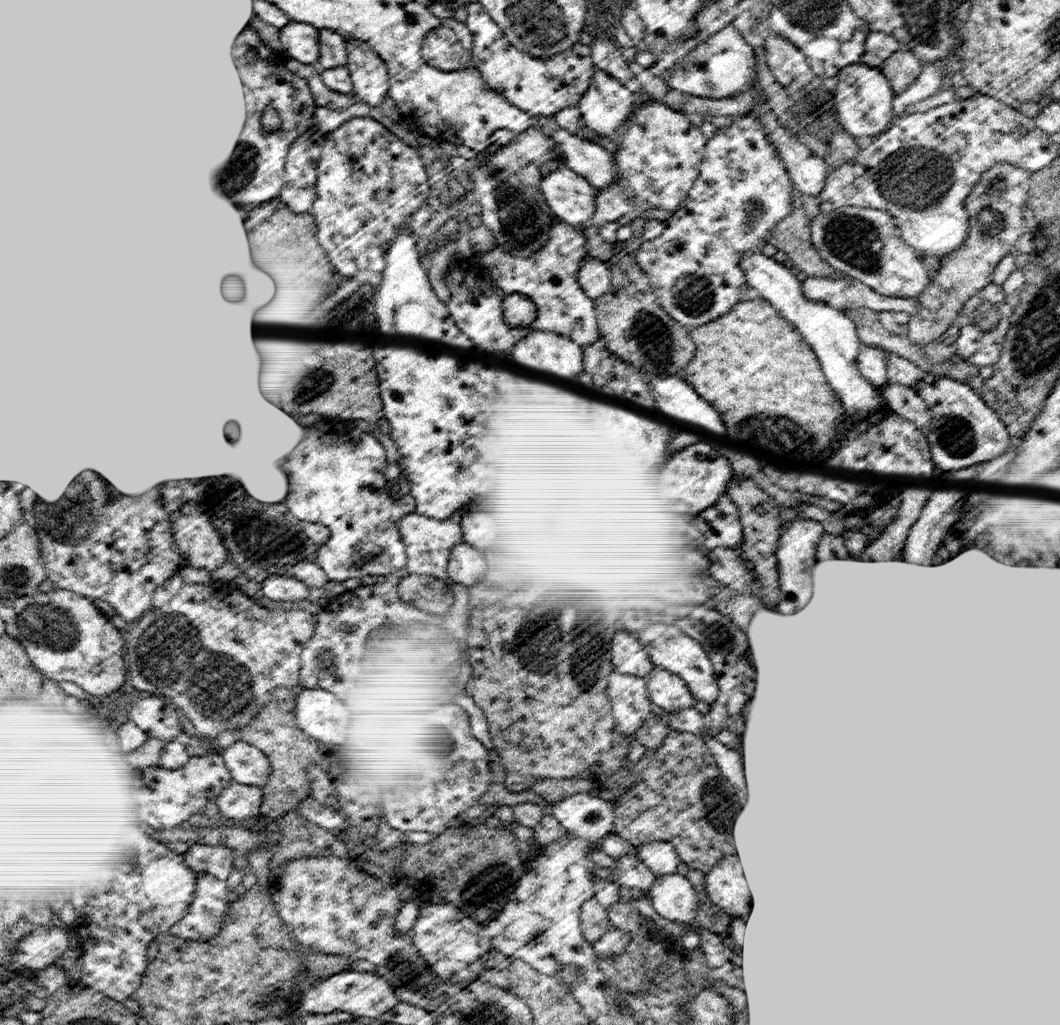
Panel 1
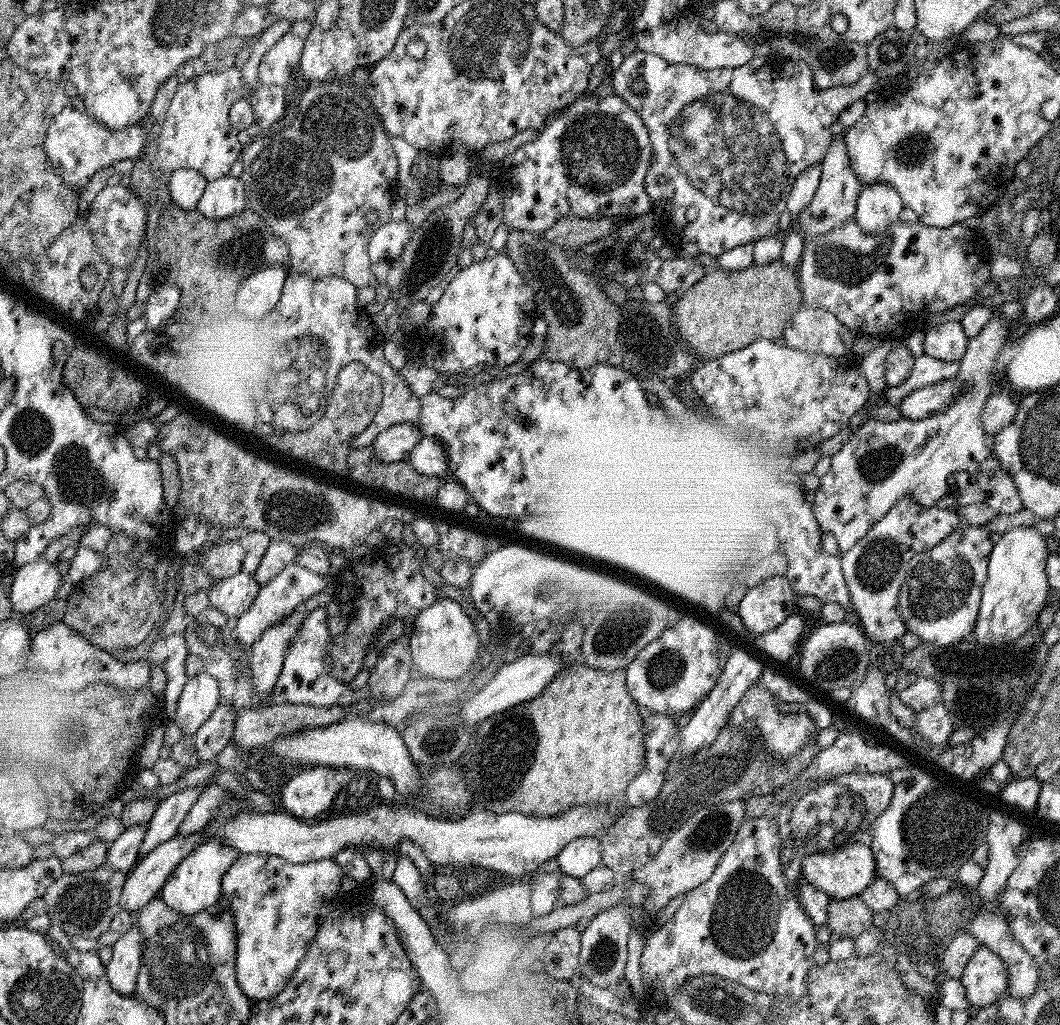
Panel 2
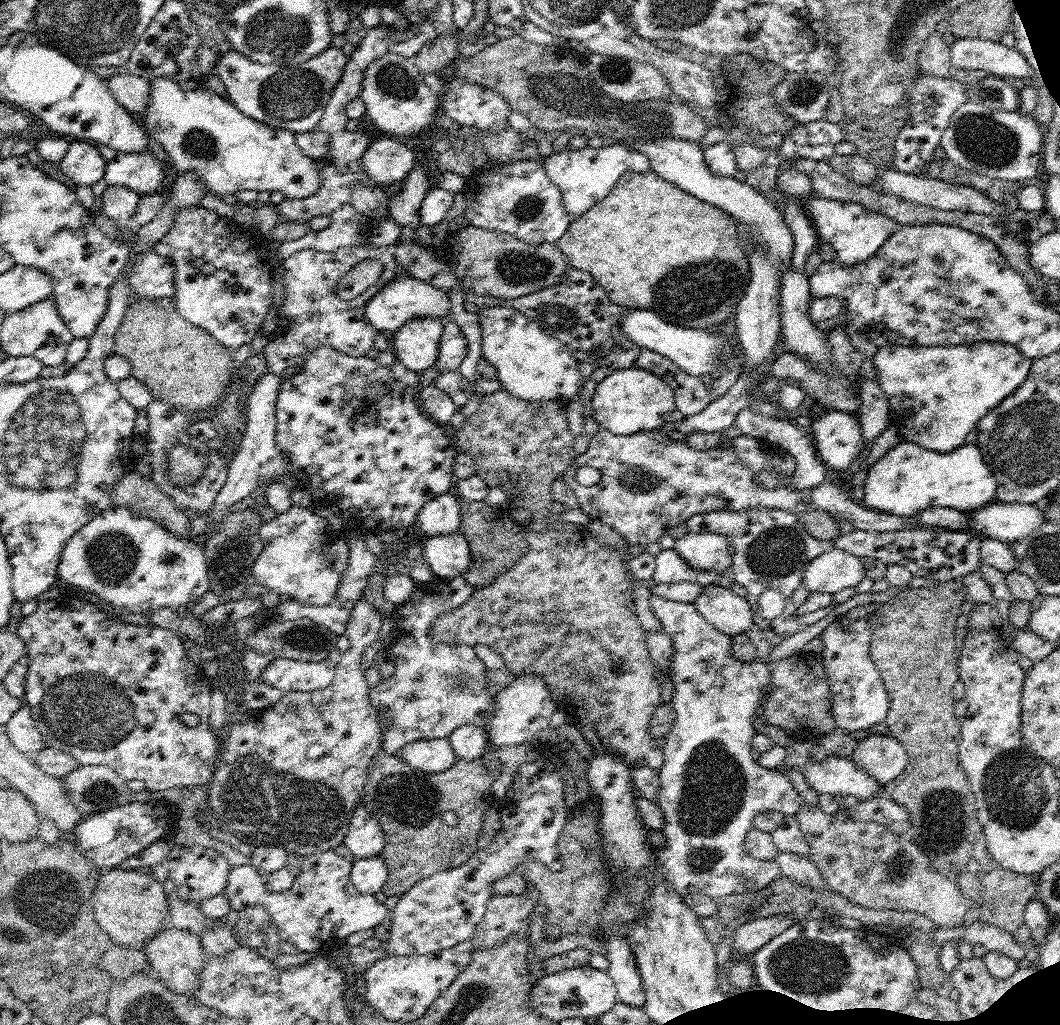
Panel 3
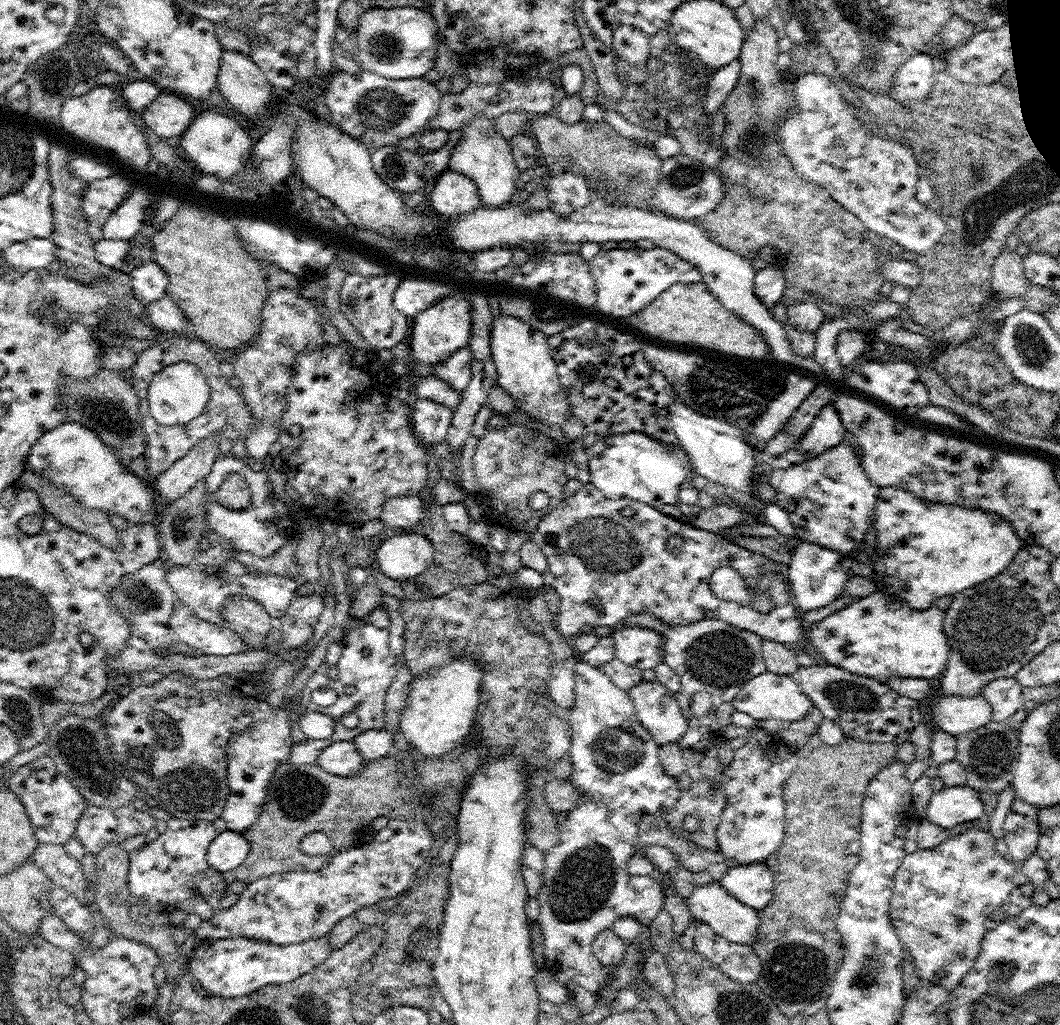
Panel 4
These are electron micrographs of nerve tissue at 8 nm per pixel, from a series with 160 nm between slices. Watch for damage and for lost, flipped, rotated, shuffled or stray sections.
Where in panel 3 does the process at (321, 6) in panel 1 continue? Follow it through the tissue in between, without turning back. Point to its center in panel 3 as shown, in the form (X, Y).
(201, 131)

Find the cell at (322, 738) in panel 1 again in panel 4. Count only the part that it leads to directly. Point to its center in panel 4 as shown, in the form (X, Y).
(342, 759)

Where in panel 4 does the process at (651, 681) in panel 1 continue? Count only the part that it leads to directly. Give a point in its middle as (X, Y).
(659, 708)

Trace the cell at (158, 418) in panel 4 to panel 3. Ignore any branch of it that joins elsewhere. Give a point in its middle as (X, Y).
(186, 465)

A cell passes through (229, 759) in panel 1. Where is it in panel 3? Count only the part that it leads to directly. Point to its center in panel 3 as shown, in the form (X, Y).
(365, 838)

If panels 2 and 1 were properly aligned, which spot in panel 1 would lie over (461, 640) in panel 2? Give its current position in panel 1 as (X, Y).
(686, 464)

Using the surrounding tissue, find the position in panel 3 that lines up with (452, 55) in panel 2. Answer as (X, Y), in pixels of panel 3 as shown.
(124, 734)

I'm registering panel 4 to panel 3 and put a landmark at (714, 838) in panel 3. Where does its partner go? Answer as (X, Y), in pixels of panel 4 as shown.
(572, 922)

